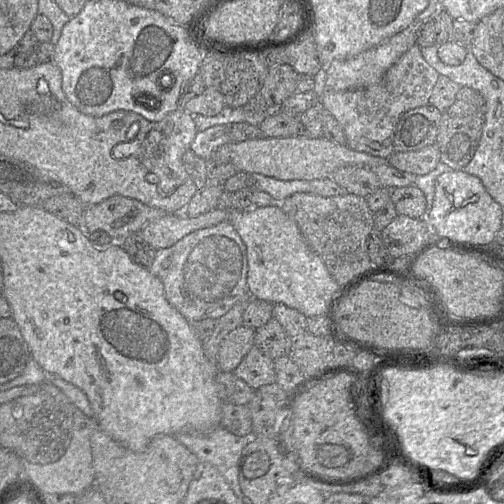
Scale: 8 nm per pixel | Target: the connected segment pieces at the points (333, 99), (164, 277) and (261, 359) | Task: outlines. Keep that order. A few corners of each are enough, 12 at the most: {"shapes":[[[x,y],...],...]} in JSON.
{"shapes":[[[415,44],[379,83],[326,89],[349,148],[388,159],[439,76]],[[229,221],[156,250],[148,269],[191,323],[217,320],[247,286]],[[254,345],[234,375],[254,390],[276,383],[275,360]]]}

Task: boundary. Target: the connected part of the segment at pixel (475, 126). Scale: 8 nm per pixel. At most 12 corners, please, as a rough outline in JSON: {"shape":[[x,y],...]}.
{"shape":[[461,87],[441,115],[436,146],[463,170],[479,145],[486,104]]}

